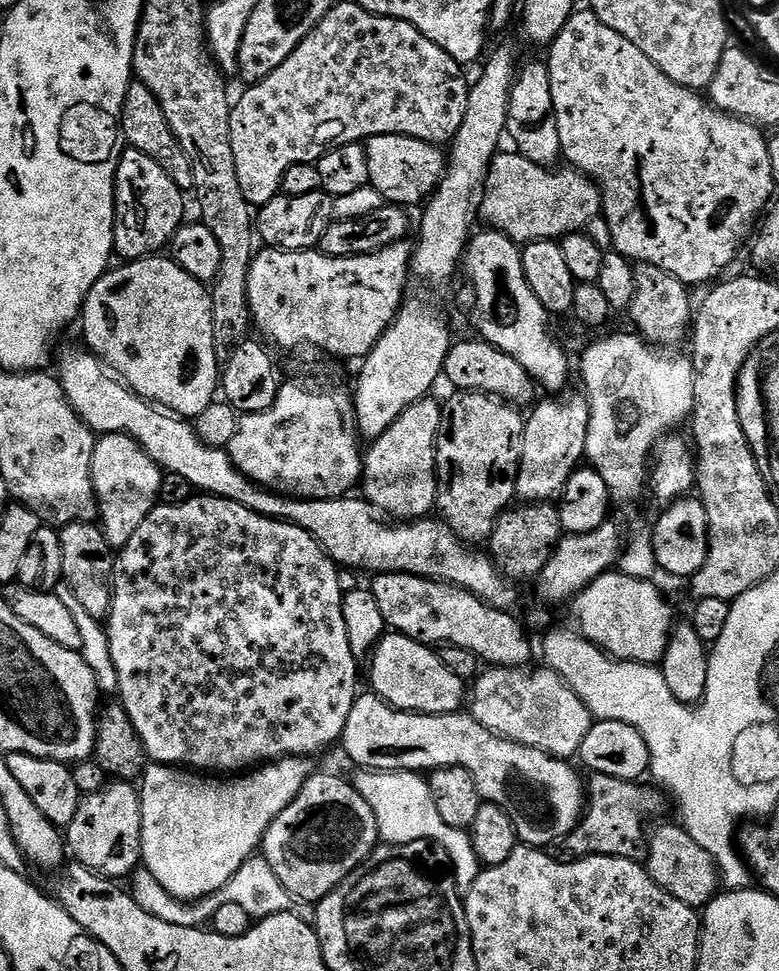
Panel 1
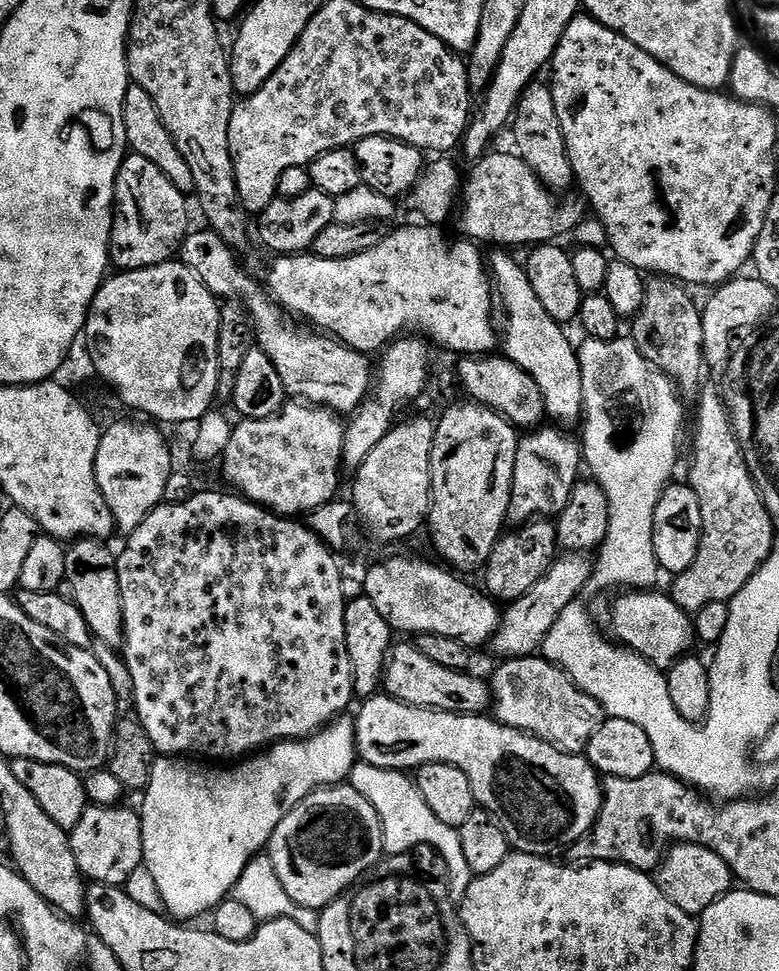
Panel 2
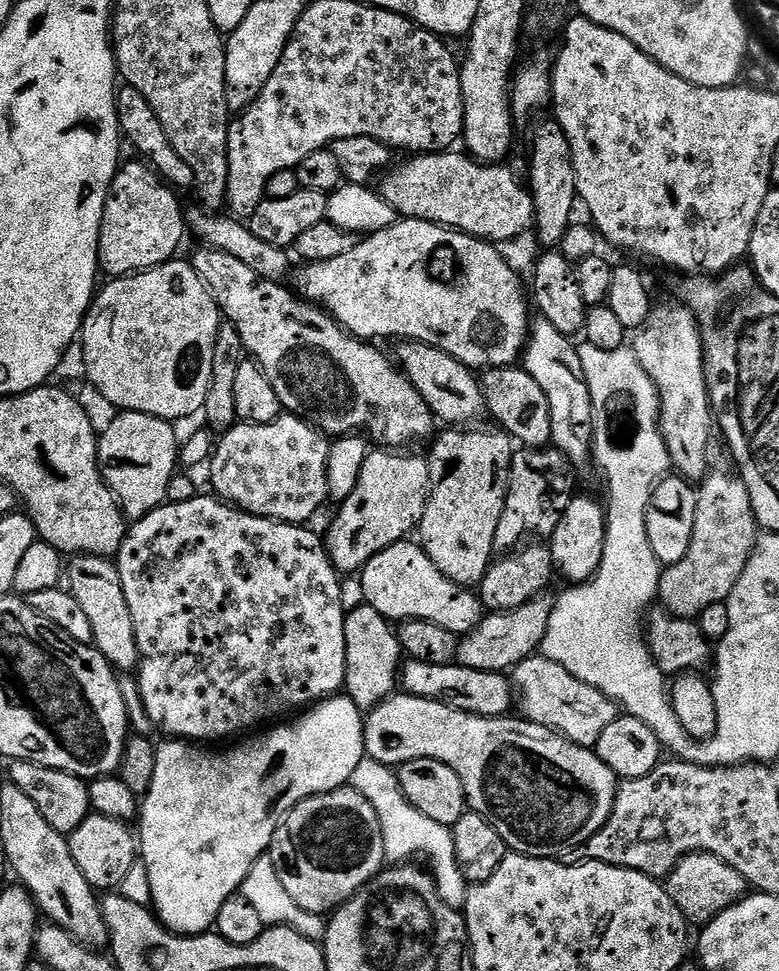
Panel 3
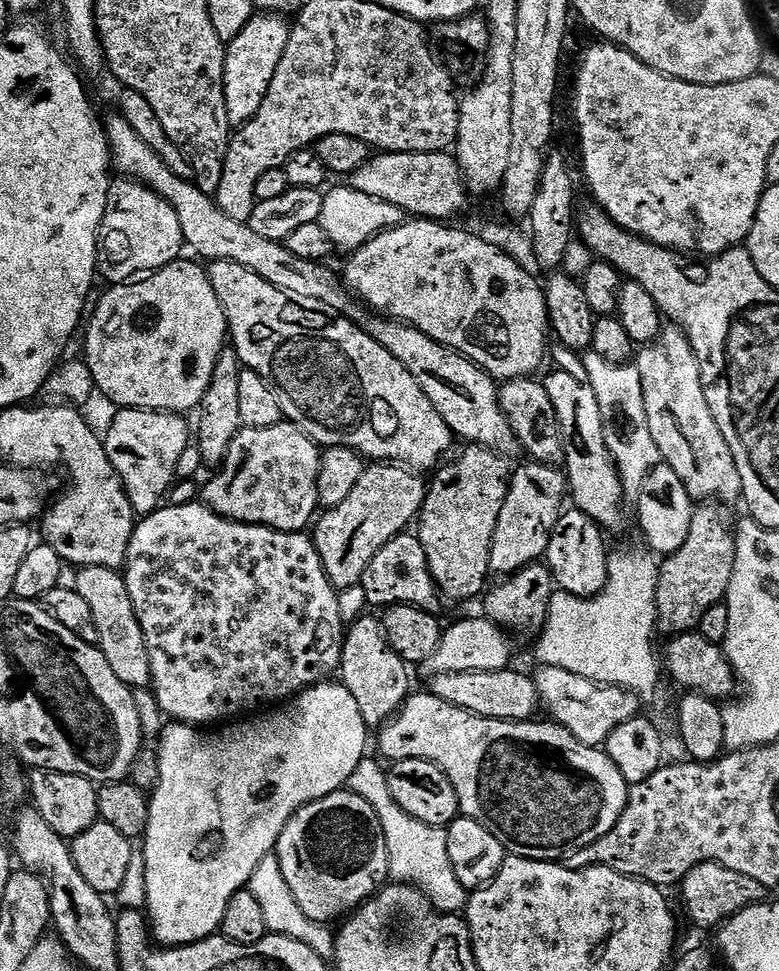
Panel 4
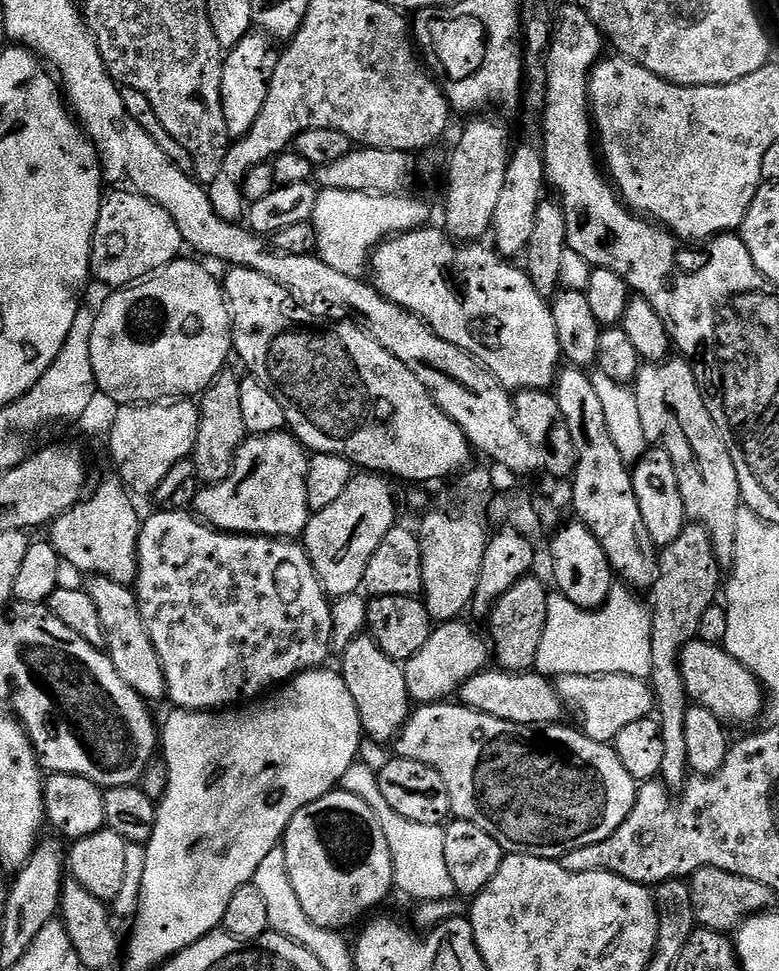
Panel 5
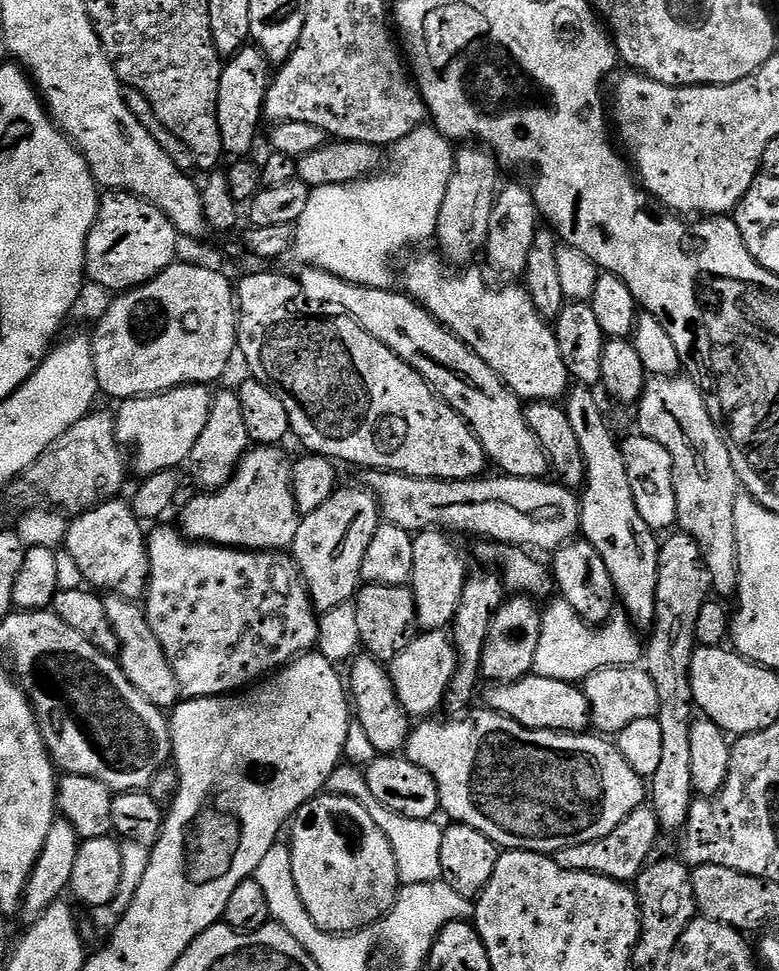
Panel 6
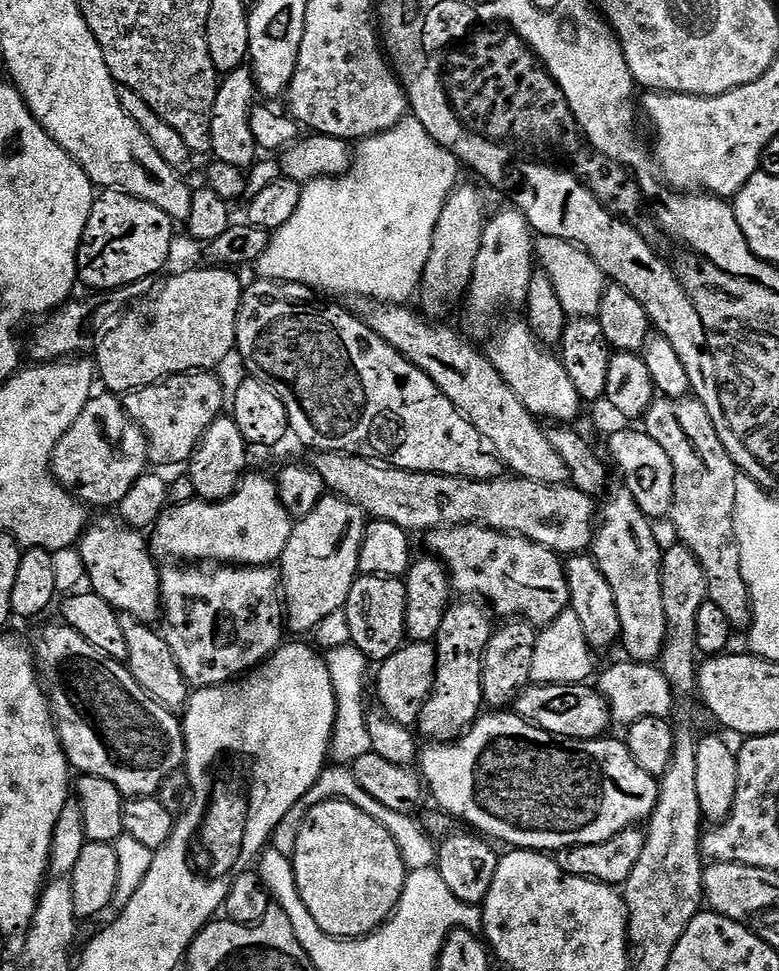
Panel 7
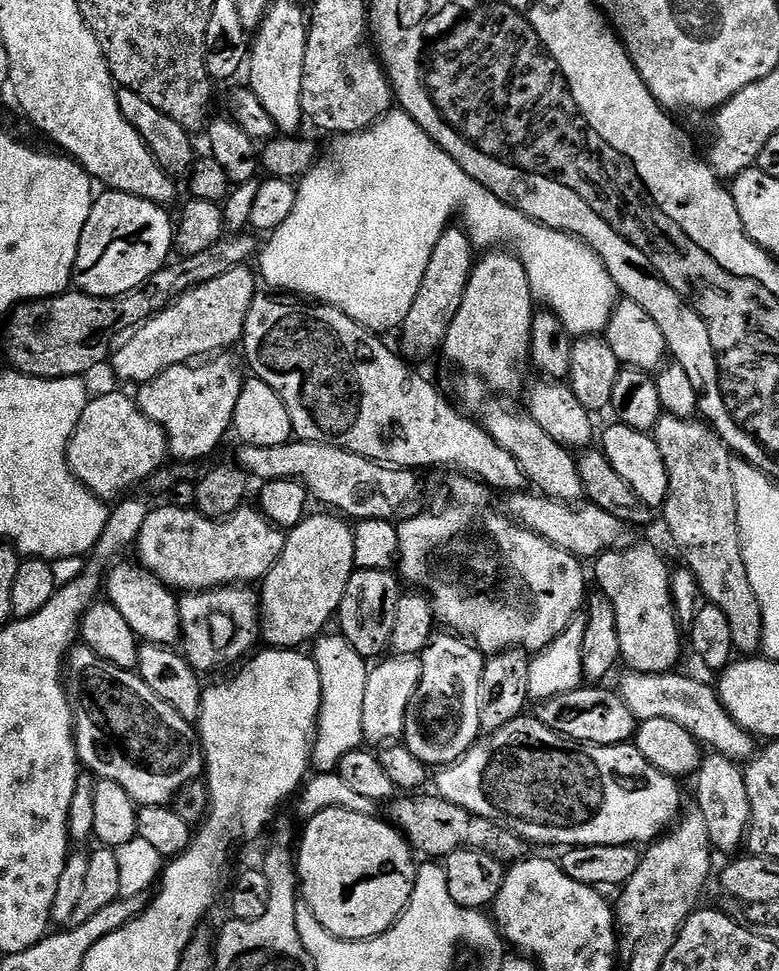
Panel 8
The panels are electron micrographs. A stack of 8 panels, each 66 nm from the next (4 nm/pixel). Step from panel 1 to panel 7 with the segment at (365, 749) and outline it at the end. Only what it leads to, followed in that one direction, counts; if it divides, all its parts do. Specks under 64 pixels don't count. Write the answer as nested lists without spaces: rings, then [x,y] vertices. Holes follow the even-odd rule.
[[[496,710],[488,715],[492,716],[481,715],[460,739],[454,740],[450,744],[433,743],[428,746],[425,752],[423,749],[418,756],[418,771],[431,799],[432,796],[436,799],[435,807],[457,821],[465,820],[469,824],[469,826],[467,825],[469,829],[475,830],[493,841],[501,840],[502,843],[508,844],[504,846],[511,846],[516,850],[555,854],[561,852],[564,848],[574,848],[577,844],[606,842],[610,838],[614,838],[614,834],[625,832],[627,828],[643,825],[656,809],[658,794],[660,793],[657,777],[646,774],[646,770],[642,770],[642,766],[638,766],[638,762],[634,762],[634,754],[630,754],[628,745],[623,739],[566,740],[563,736],[555,736],[541,728],[535,728],[529,720],[524,720],[508,710]]]

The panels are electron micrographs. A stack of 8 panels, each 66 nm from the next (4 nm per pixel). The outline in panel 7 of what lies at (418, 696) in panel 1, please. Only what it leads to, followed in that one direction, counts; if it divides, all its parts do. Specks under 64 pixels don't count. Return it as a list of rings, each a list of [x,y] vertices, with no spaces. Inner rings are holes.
[[[532,684],[520,693],[514,705],[515,715],[529,720],[535,728],[546,730],[555,736],[563,736],[566,740],[599,740],[605,735],[608,727],[613,727],[612,711],[606,698],[595,687],[588,688],[583,684]]]

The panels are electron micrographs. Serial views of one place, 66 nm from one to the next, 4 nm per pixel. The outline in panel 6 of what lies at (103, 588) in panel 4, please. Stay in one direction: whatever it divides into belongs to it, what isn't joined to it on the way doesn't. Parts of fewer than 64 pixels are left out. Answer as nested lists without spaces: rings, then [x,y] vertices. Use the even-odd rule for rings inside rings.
[[[111,594],[104,596],[104,605],[110,626],[114,626],[114,634],[118,634],[120,669],[126,678],[130,678],[130,686],[134,686],[142,698],[150,698],[150,702],[161,710],[175,708],[182,699],[178,678],[174,678],[174,666],[170,666],[170,658],[166,658],[166,650],[162,650],[162,642],[158,642],[154,630],[150,630],[143,607],[135,600]]]

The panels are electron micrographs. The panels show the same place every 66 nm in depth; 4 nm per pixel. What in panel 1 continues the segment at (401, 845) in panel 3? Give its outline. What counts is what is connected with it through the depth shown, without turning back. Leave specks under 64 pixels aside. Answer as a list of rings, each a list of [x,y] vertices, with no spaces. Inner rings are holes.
[[[360,770],[355,774],[354,786],[358,794],[366,798],[366,806],[374,810],[380,840],[384,844],[413,844],[419,840],[429,841],[433,845],[441,844],[445,854],[452,859],[451,871],[454,873],[456,891],[468,893],[470,886],[474,886],[474,882],[480,877],[480,859],[478,854],[474,854],[471,835],[465,829],[446,826],[446,822],[442,822],[442,814],[438,814],[438,806],[434,806],[427,779],[419,772]]]

